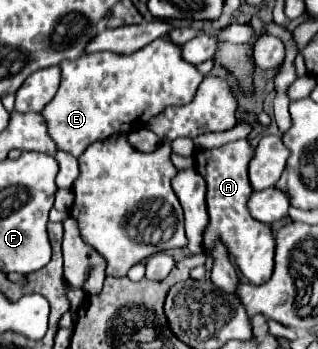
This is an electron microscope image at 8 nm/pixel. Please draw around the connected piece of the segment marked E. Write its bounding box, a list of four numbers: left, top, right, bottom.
[41,39,203,157]

